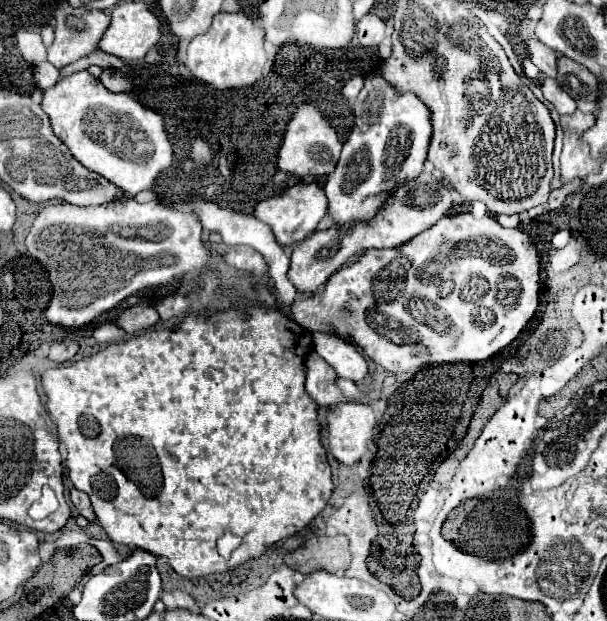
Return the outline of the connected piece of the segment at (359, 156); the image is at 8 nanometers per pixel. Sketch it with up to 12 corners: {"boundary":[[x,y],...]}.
{"boundary":[[370,76],[324,186],[336,226],[370,222],[422,174],[430,112]]}

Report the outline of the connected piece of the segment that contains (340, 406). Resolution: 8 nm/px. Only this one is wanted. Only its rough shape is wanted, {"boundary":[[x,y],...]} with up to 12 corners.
{"boundary":[[338,402],[326,416],[328,444],[342,464],[358,462],[374,410]]}

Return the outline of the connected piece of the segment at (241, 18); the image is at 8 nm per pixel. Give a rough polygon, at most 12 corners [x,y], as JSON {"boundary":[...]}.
{"boundary":[[218,12],[190,42],[188,70],[218,90],[262,78],[262,28]]}

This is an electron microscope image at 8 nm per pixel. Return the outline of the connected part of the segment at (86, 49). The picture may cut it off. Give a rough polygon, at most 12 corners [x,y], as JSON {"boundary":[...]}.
{"boundary":[[56,10],[48,62],[62,68],[98,50],[106,12]]}

